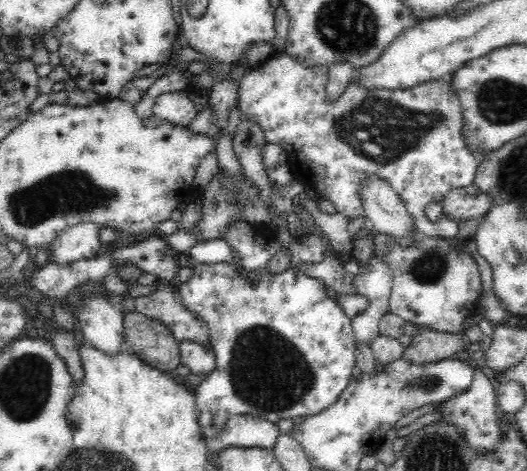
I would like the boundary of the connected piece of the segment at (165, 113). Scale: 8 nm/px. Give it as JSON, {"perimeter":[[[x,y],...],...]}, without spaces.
{"perimeter":[[[191,90],[164,93],[156,97],[153,106],[153,115],[168,123],[184,126],[196,117],[196,109],[192,102]]]}

